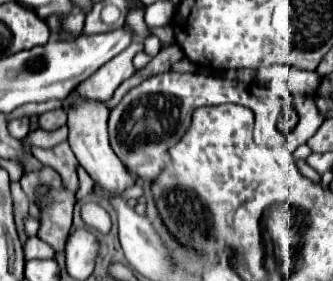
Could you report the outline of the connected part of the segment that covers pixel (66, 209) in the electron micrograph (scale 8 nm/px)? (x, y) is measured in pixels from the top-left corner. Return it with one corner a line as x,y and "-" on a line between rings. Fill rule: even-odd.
44,166
40,172
24,174
20,184
22,184
22,190
28,196
30,204
38,206
44,196
48,198
48,206
42,208
42,212
40,212
42,226
40,226
38,234
42,240
52,244
52,248
56,252
62,250
64,242
68,238
68,230
72,226
72,210
76,204
76,194
64,188
60,174
50,166
-
40,186
48,186
48,190
44,194
38,194
36,190

